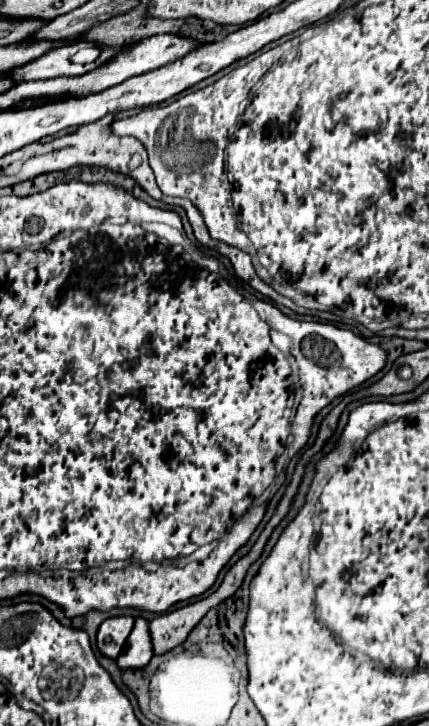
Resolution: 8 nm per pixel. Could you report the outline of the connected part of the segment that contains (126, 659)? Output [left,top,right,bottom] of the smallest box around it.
[116,617,152,671]

